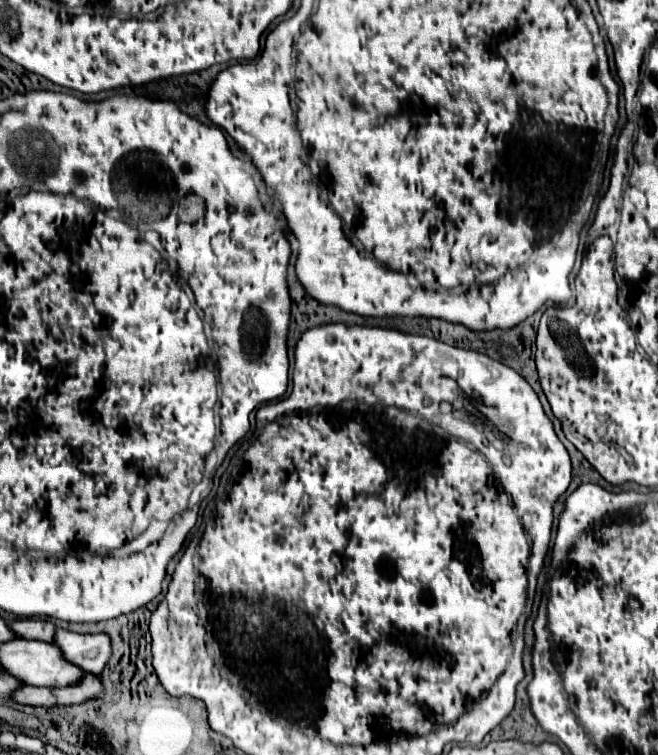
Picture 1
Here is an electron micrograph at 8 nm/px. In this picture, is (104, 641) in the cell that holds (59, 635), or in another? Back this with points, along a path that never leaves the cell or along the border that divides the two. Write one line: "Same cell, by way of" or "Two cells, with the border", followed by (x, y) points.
Same cell, by way of (87, 647)

